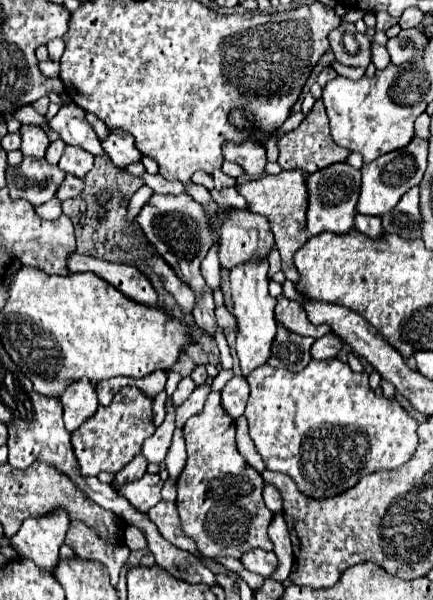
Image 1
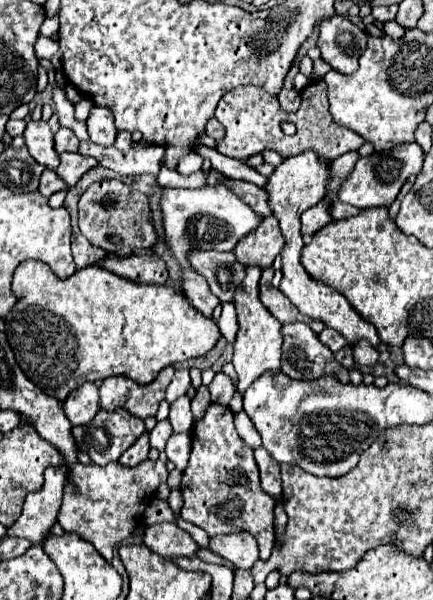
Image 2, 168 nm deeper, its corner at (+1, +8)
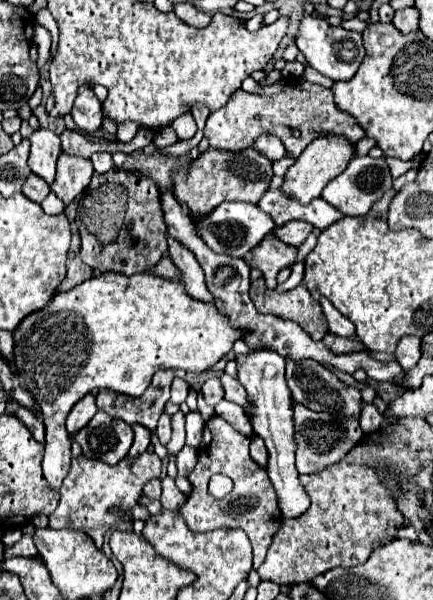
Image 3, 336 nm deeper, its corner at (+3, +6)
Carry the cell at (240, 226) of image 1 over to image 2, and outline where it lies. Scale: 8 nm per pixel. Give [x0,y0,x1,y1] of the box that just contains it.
[235,215,285,269]

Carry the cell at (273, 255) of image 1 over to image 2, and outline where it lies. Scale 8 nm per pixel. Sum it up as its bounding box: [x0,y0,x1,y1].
[259,267,313,323]

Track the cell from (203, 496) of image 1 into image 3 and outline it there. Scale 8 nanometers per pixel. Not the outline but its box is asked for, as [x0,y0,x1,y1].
[179,415,281,569]

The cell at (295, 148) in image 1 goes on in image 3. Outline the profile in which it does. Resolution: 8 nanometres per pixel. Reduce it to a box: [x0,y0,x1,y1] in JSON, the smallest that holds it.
[203,81,363,157]

